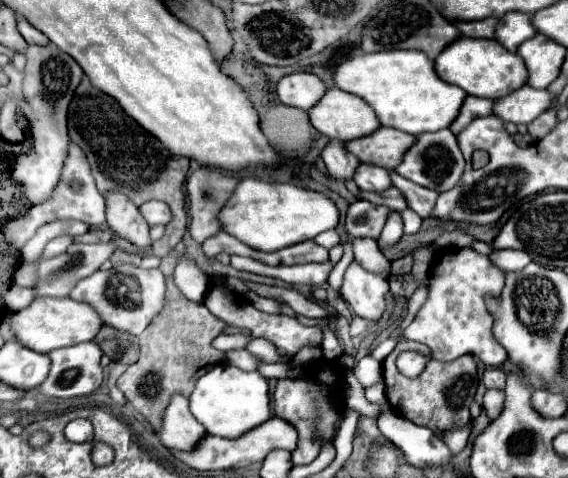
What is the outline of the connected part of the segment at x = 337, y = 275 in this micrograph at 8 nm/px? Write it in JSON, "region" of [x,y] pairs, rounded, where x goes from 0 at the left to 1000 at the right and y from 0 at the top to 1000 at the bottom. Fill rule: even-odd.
{"region":[[[609,504],[606,508],[606,533],[602,533],[602,542],[592,550],[592,559],[585,563],[585,571],[581,571],[581,579],[577,579],[577,600],[581,605],[588,605],[588,609],[599,609],[599,592],[602,592],[602,584],[606,584],[606,567],[609,567],[609,559],[620,550],[620,517],[616,517],[616,504]]]}

